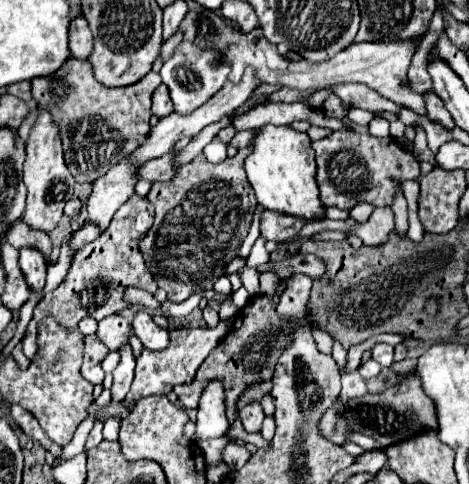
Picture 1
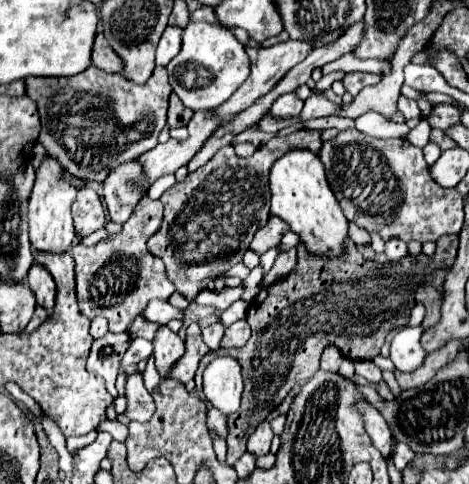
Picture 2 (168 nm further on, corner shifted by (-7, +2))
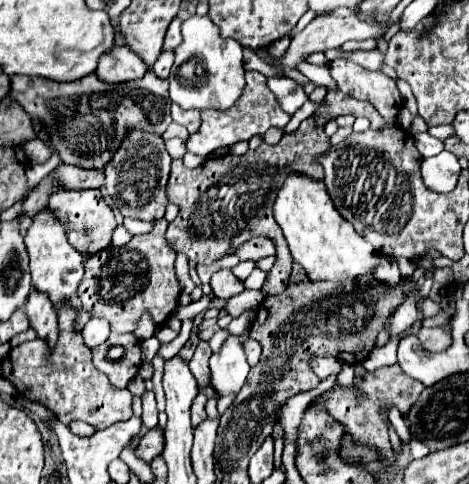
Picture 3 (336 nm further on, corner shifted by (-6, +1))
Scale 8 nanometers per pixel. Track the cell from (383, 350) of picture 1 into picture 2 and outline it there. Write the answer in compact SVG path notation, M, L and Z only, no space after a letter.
M407 326L401 332L397 332L391 340L391 360L397 370L411 372L417 370L425 358L427 352L421 346L421 337L424 328L419 326Z

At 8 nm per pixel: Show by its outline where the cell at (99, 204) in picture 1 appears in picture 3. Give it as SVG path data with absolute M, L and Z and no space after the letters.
M246 71L246 87L238 103L234 103L234 107L226 111L204 109L200 129L186 139L186 151L206 157L218 147L230 147L238 141L248 141L252 135L264 135L270 127L284 127L288 121L290 121L290 115L284 113L276 103L272 91L266 85L266 77L258 71Z

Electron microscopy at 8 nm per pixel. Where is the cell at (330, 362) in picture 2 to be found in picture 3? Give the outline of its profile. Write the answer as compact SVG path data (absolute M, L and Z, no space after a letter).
M318 357L312 361L312 369L320 379L326 379L330 375L338 375L342 371L342 363L334 357Z

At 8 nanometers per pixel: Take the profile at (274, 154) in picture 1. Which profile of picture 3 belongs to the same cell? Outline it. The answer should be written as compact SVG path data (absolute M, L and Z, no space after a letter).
M288 173L284 185L278 191L274 203L274 219L280 225L294 263L300 263L312 281L346 281L346 277L366 275L372 279L376 267L376 251L362 239L334 207L322 179L310 179L310 175Z

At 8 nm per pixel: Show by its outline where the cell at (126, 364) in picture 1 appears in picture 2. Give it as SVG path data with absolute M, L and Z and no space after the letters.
M139 374L129 376L125 384L125 392L127 392L127 414L125 416L129 420L149 422L155 412L155 404L153 404L151 394L143 386L143 378Z

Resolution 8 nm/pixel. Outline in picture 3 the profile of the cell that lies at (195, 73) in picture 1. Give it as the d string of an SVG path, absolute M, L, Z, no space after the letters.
M194 15L182 23L182 43L174 49L176 61L170 73L170 99L184 109L230 109L242 89L244 65L242 65L242 45L234 39L220 37L218 27L208 15Z

